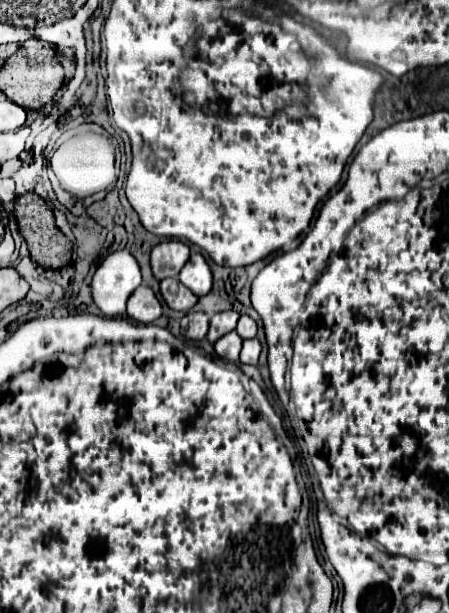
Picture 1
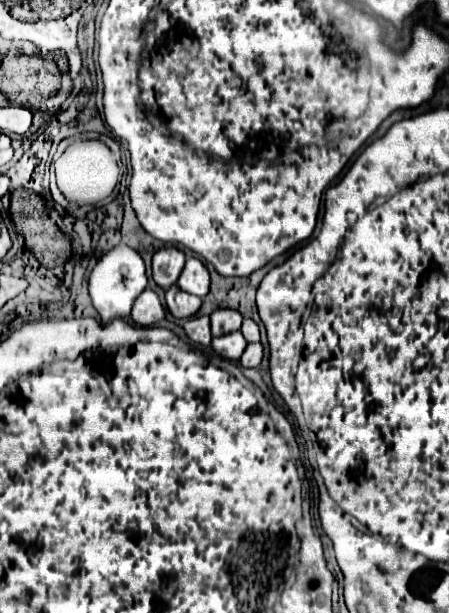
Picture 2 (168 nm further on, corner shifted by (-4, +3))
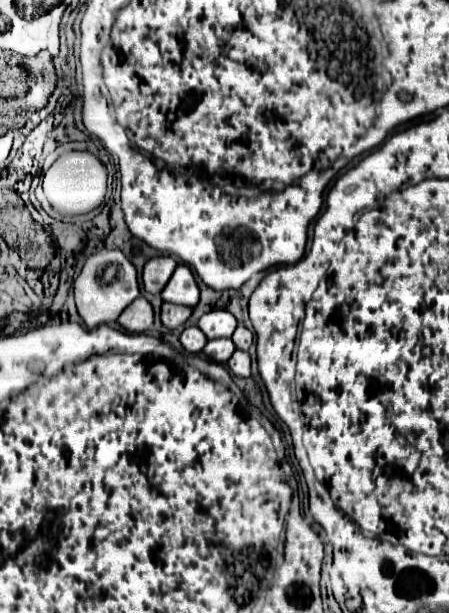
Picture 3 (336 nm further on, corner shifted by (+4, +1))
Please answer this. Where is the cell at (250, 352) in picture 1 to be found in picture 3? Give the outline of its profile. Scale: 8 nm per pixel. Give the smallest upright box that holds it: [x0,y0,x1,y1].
[228,350,250,378]

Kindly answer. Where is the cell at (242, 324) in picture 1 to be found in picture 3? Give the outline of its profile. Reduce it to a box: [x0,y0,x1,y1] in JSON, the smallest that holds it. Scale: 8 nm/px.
[232,324,252,350]

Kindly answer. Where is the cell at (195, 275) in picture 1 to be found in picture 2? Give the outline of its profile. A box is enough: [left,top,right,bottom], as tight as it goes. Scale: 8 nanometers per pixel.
[178,258,210,298]

